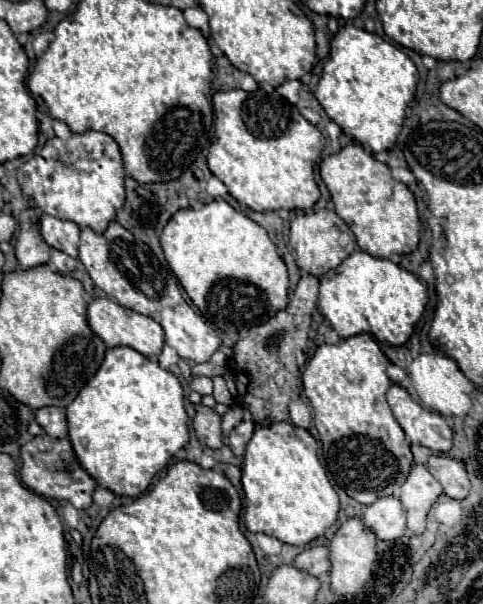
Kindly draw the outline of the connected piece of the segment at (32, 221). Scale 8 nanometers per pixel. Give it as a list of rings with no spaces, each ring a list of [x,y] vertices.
[[[38,208],[24,210],[20,214],[20,228],[16,234],[16,258],[22,270],[30,270],[42,264],[48,264],[50,246],[38,234],[38,216],[42,212]]]

